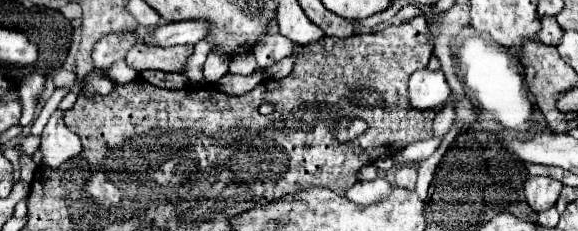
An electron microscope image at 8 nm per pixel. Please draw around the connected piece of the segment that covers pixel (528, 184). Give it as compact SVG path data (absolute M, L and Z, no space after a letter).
M531 176L525 180L525 198L533 212L543 212L555 208L561 192L561 182L547 176Z

